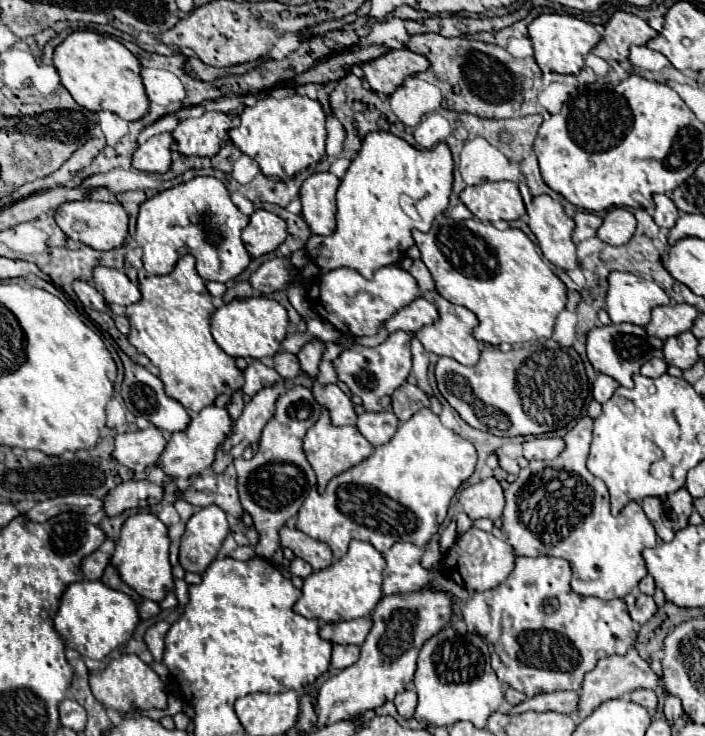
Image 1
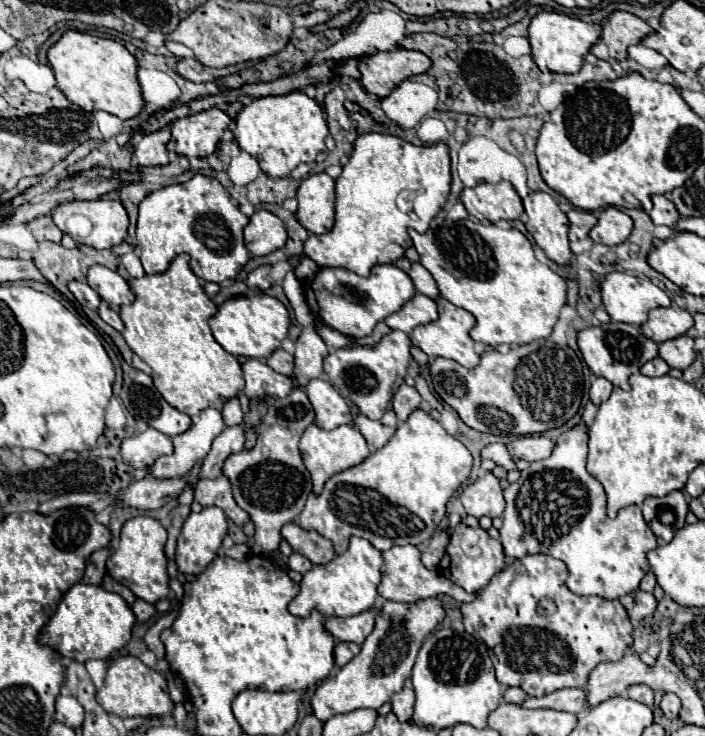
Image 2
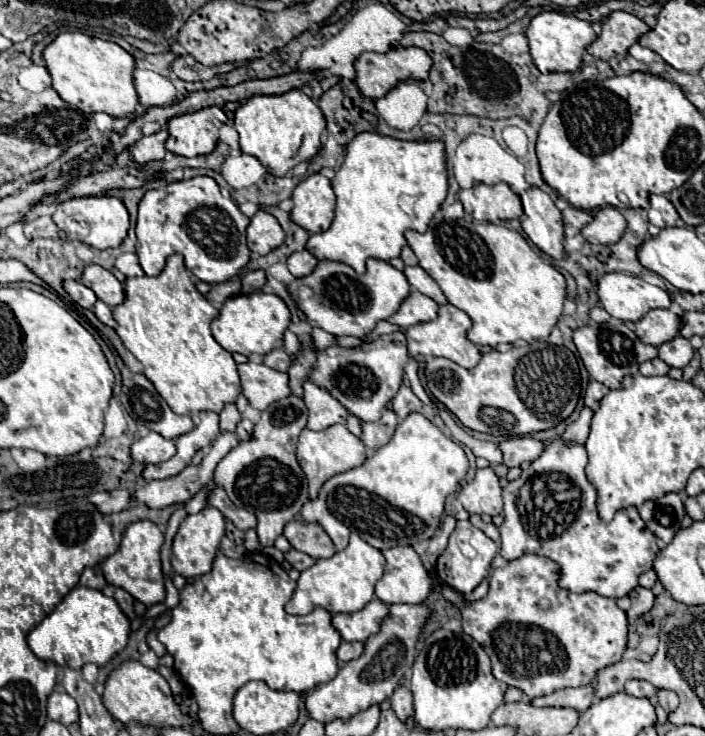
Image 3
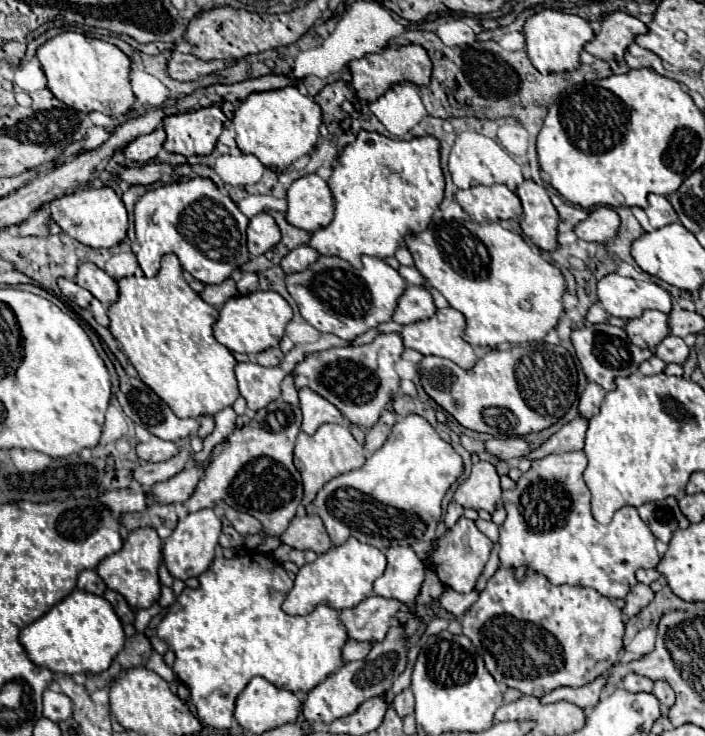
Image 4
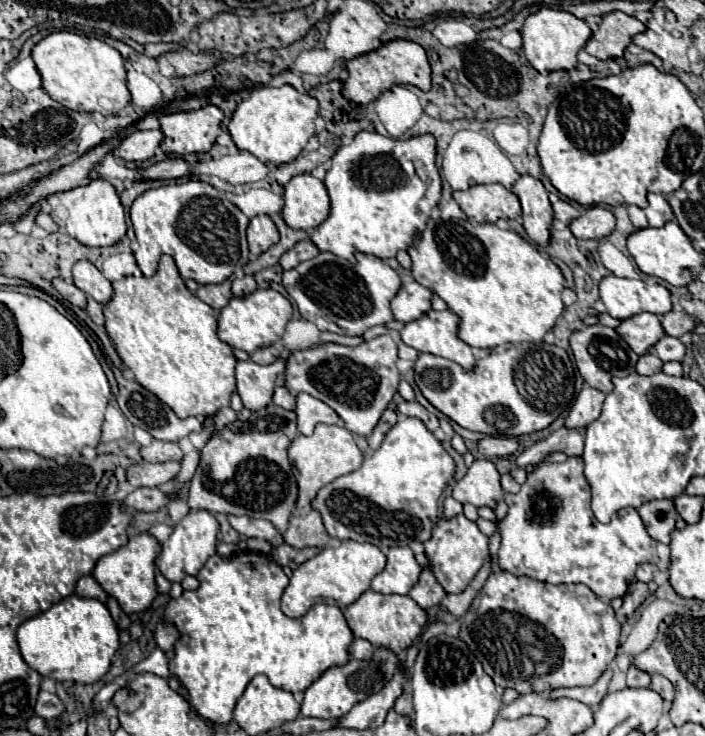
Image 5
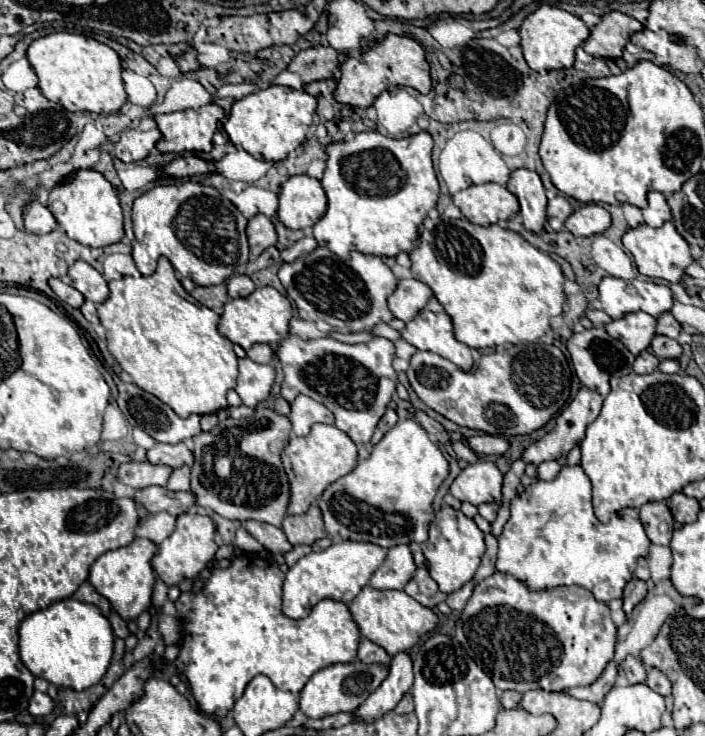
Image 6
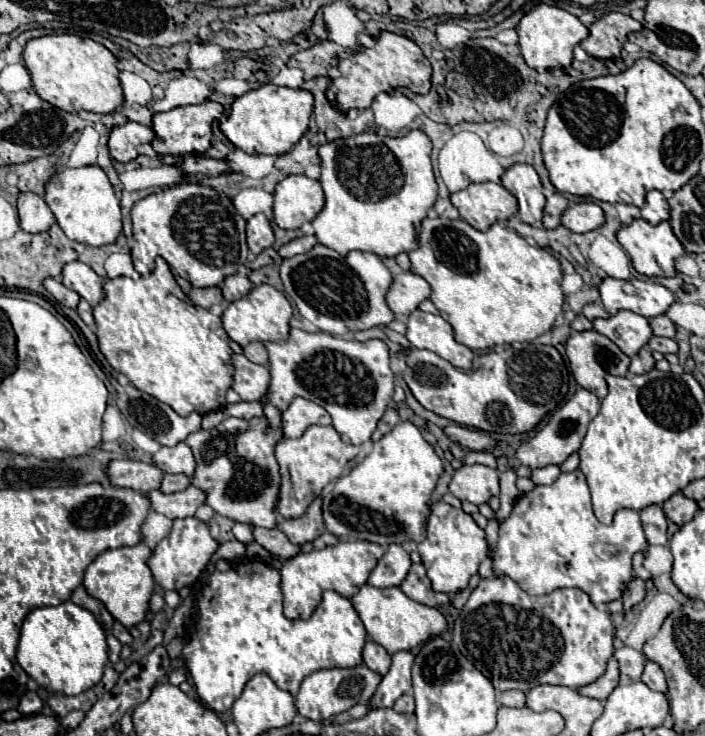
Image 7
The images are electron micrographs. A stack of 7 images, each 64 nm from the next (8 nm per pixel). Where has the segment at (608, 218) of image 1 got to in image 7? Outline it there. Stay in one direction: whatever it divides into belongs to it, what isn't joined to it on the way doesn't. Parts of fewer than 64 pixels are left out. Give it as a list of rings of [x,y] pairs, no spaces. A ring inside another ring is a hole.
[[[582,202],[582,204],[572,204],[564,216],[562,216],[562,226],[576,234],[586,234],[592,232],[600,226],[604,226],[606,218],[604,212],[598,204],[594,202]]]

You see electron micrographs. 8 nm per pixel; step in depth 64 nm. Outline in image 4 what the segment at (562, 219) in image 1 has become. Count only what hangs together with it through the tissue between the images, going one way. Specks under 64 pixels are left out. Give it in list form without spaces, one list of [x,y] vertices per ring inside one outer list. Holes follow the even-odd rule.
[[[526,180],[518,190],[518,198],[524,206],[524,216],[520,220],[522,232],[546,252],[554,252],[558,248],[558,212],[550,202],[550,196],[542,186],[532,180]]]

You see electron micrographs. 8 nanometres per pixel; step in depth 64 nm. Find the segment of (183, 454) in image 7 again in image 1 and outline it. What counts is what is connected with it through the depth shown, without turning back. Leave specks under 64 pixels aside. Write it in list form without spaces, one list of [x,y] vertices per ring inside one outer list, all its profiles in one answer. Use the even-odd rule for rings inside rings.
[[[146,428],[138,432],[124,432],[114,438],[112,458],[134,472],[142,472],[156,464],[166,448],[166,438],[158,428]]]

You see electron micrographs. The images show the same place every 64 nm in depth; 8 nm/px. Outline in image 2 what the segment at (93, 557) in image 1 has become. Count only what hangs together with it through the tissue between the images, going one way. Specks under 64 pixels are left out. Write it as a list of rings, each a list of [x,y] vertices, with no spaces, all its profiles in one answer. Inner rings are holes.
[[[102,548],[102,550],[94,552],[90,556],[90,560],[86,562],[86,572],[84,572],[82,582],[86,582],[86,584],[102,584],[102,578],[106,574],[106,560],[108,560],[108,556],[110,556],[108,548]]]

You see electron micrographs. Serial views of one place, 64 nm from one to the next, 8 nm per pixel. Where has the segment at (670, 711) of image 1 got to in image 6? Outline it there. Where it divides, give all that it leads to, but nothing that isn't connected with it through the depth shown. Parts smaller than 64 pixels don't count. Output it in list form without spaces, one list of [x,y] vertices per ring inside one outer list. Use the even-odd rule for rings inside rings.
[[[656,668],[648,670],[648,678],[646,678],[646,686],[650,686],[654,692],[662,694],[662,696],[670,696],[672,694],[672,684],[670,680]]]

